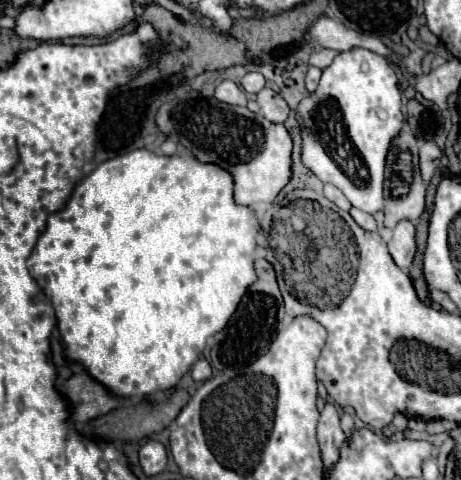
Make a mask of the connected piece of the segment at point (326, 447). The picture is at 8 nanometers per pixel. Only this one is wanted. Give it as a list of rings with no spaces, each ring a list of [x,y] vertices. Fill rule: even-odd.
[[[326,404],[318,422],[318,444],[326,464],[334,464],[338,458],[338,448],[344,442],[346,434],[340,428],[340,416],[336,404]]]

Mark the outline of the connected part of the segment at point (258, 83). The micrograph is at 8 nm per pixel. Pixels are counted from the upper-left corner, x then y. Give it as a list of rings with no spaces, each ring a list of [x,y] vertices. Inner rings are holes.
[[[248,72],[244,78],[242,78],[242,88],[248,92],[248,94],[258,94],[262,88],[264,88],[264,76],[258,74],[258,72]]]

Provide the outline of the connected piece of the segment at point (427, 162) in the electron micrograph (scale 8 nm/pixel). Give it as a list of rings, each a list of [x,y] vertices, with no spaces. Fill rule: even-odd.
[[[434,140],[424,142],[422,150],[420,150],[420,166],[422,166],[422,180],[424,184],[428,184],[440,164],[442,158],[442,150],[438,148],[438,144]]]

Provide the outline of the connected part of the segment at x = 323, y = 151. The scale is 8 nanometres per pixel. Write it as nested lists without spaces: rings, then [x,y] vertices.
[[[354,48],[340,52],[334,62],[322,72],[320,84],[314,94],[304,98],[298,106],[298,122],[302,128],[302,162],[308,166],[322,182],[338,186],[344,196],[352,202],[354,208],[368,214],[376,214],[384,208],[382,180],[384,180],[384,162],[392,138],[404,128],[398,76],[386,58],[364,50]]]

